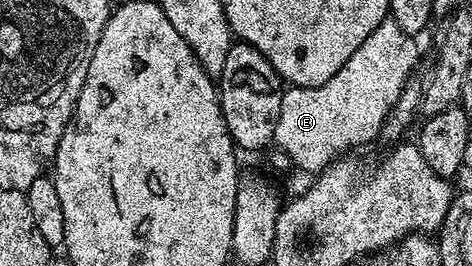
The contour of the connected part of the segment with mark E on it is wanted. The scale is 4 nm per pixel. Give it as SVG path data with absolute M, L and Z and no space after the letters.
M386 19L366 35L366 40L350 59L334 75L334 79L326 79L322 87L307 89L306 87L285 88L282 95L282 111L278 115L278 127L274 145L279 152L284 153L292 161L293 166L298 170L305 169L311 175L319 175L323 169L327 169L333 161L339 161L351 149L359 145L368 145L372 140L380 137L380 129L384 126L389 111L394 107L404 90L404 86L413 80L412 71L416 67L416 60L420 57L420 49L417 38L406 35L398 23Z

